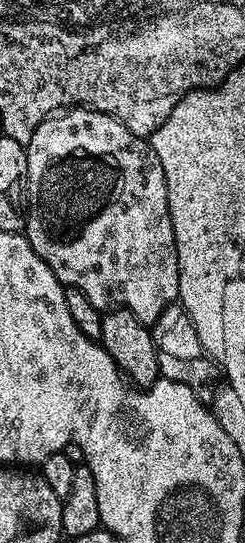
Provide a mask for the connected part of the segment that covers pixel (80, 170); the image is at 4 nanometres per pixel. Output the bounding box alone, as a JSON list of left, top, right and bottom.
[23,106,179,326]

